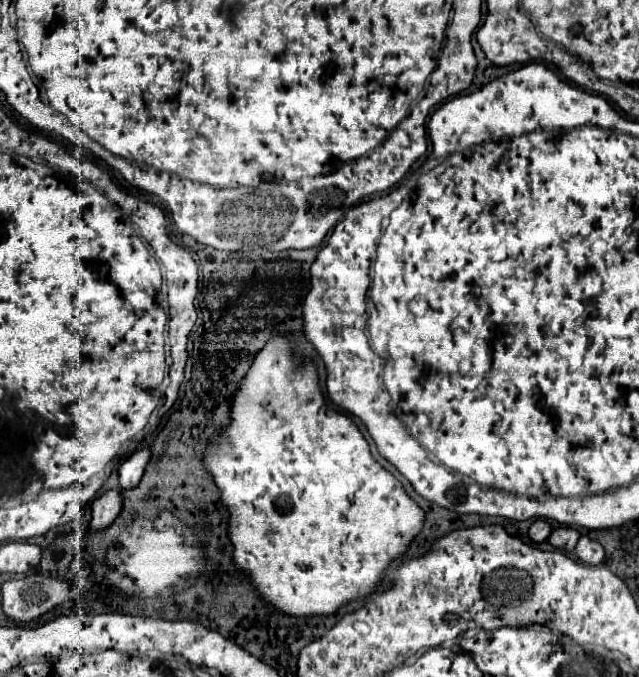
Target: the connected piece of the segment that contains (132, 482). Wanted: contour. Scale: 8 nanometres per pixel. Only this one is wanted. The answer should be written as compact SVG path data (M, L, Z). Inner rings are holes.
M150 449L134 451L120 467L118 467L118 483L122 491L128 491L138 485L146 463L150 461Z

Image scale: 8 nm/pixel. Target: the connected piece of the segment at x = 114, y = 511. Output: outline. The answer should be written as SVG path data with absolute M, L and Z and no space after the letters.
M108 491L102 497L98 497L92 503L92 521L90 531L102 531L114 523L122 509L122 493L120 491Z

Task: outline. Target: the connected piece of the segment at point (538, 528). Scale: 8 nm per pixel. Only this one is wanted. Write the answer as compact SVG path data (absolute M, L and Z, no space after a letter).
M536 519L534 523L532 523L532 527L530 527L530 539L534 541L534 543L542 543L542 541L546 541L548 537L550 537L550 533L552 533L552 525L546 521L546 519Z

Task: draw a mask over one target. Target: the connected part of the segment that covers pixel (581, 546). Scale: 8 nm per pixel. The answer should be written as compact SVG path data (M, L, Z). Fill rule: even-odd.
M580 537L576 549L574 549L576 557L580 561L584 561L586 565L600 565L604 559L604 549L598 541L590 539L590 537Z

